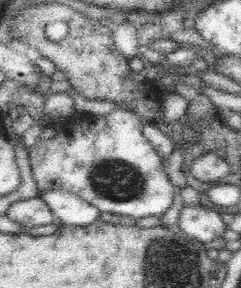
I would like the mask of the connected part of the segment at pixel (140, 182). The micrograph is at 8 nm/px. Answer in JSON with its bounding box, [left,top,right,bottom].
[28,109,174,220]

